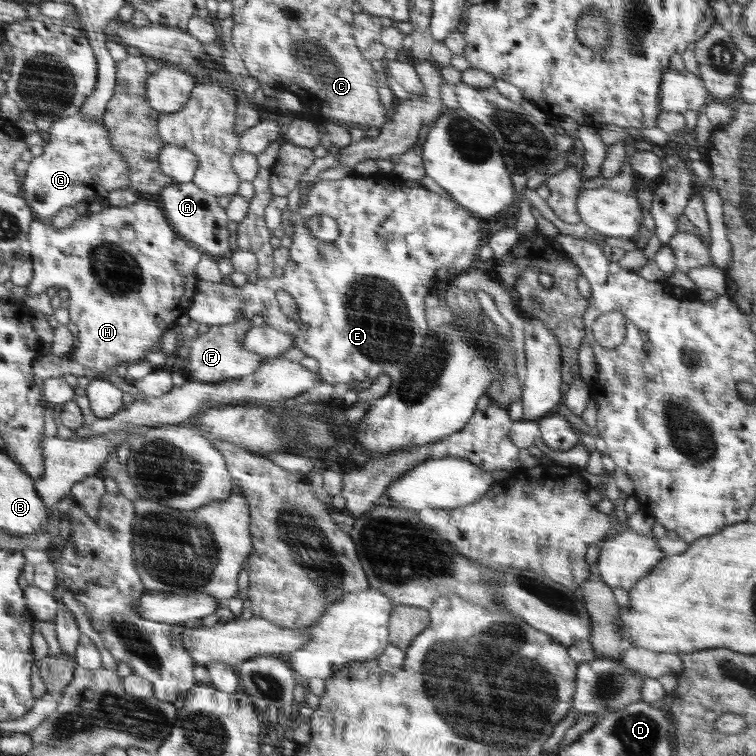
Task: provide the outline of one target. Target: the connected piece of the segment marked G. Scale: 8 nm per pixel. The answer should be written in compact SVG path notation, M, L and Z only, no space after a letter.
M75 115L53 121L47 130L50 134L41 156L29 163L27 174L21 178L18 195L26 199L34 216L49 221L64 207L74 207L77 202L105 202L108 192L130 186L127 165L112 148L108 130L101 120L92 116Z

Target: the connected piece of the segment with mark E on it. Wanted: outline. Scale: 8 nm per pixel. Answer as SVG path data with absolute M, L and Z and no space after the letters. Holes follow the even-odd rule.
M350 174L343 180L320 180L309 190L306 202L300 202L287 219L294 233L282 276L252 277L240 288L198 280L186 315L196 324L216 326L260 315L264 324L290 333L294 347L300 348L306 358L317 358L321 380L337 387L367 378L375 380L379 374L394 377L414 360L428 335L425 296L437 283L436 270L451 266L461 272L472 269L482 238L479 219L460 204L422 186L408 187L395 175ZM314 214L327 214L338 223L340 234L334 242L318 240L306 227L306 220ZM278 290L285 290L296 300L298 322L281 313L275 300Z

